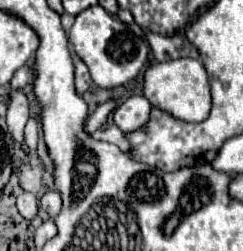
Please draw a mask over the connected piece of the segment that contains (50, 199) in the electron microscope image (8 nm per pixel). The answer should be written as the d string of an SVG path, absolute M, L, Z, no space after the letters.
M46 191L46 193L40 197L40 207L46 209L50 217L56 217L56 215L60 213L60 207L62 207L60 193L56 193L56 191Z

